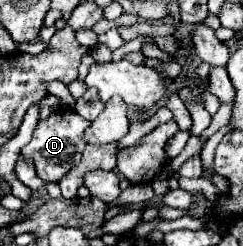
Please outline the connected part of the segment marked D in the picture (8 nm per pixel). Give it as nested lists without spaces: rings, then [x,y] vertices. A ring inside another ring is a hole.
[[[60,109],[58,113],[50,115],[46,121],[38,123],[32,141],[22,149],[22,155],[34,157],[36,175],[40,179],[44,179],[44,181],[62,179],[62,175],[66,175],[66,171],[70,171],[70,167],[74,167],[74,163],[78,163],[78,159],[82,157],[82,149],[86,147],[82,133],[88,125],[90,125],[90,121],[80,117],[76,111]]]

